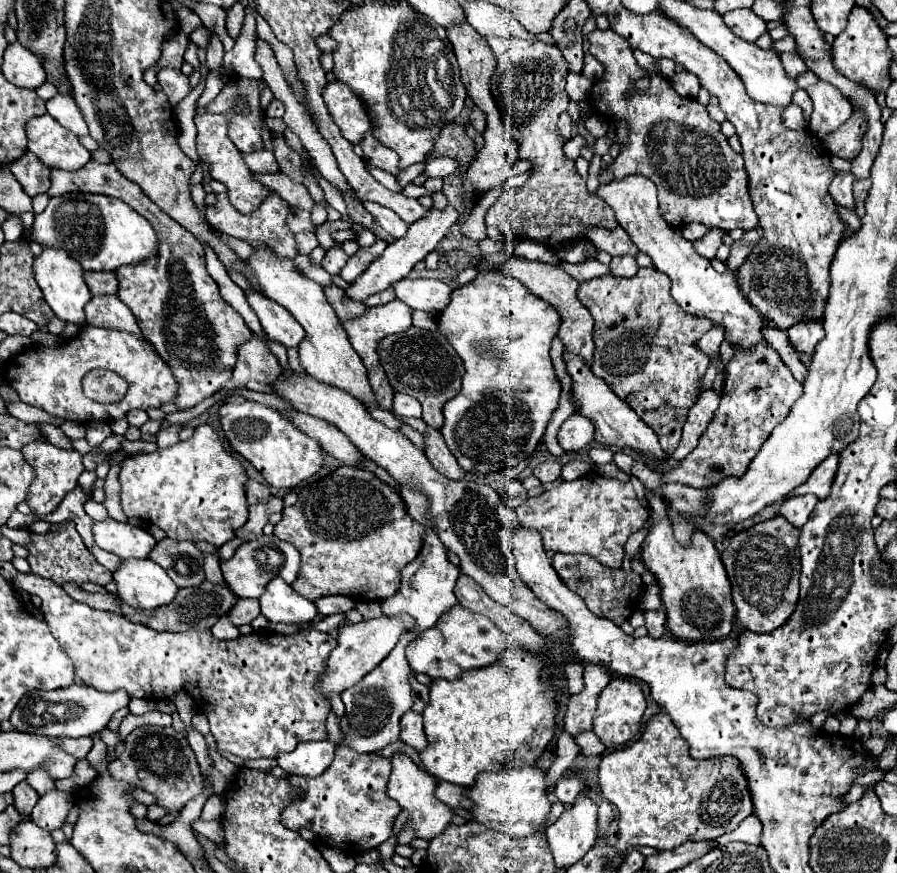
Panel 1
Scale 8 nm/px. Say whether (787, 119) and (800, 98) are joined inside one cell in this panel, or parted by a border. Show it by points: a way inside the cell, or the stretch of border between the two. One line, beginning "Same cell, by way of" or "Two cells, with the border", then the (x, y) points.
Two cells, with the border (792, 103), (796, 106), (799, 106), (799, 108), (803, 110), (805, 123), (807, 123), (808, 125)

